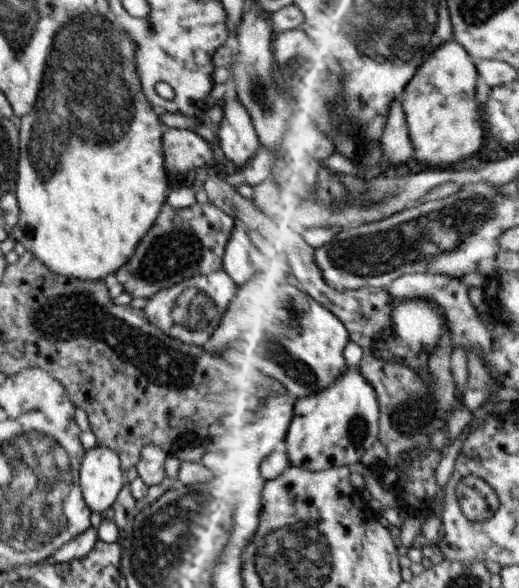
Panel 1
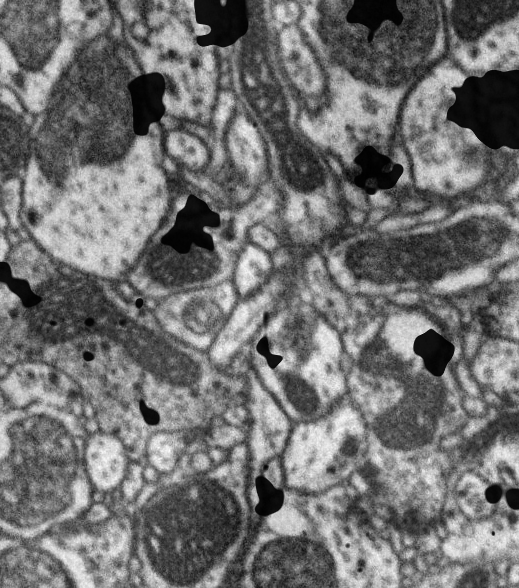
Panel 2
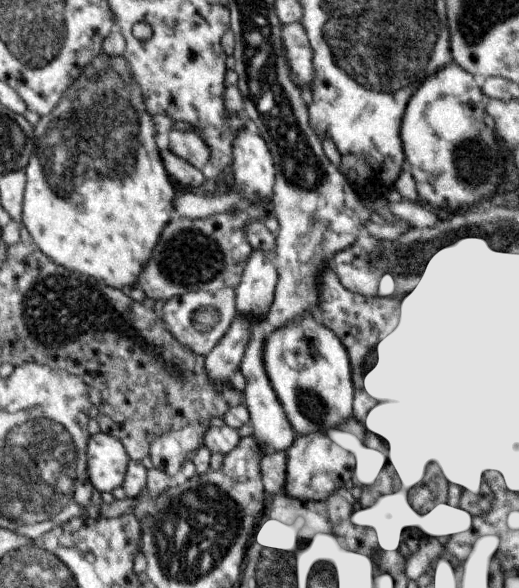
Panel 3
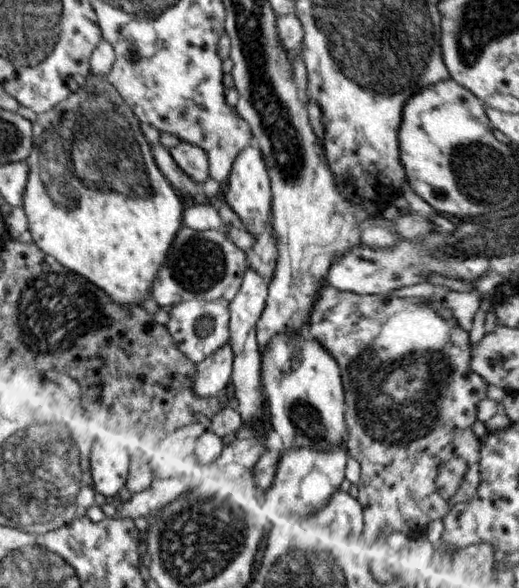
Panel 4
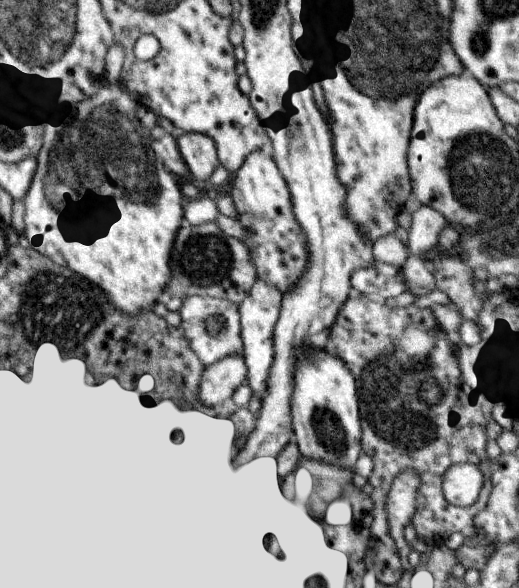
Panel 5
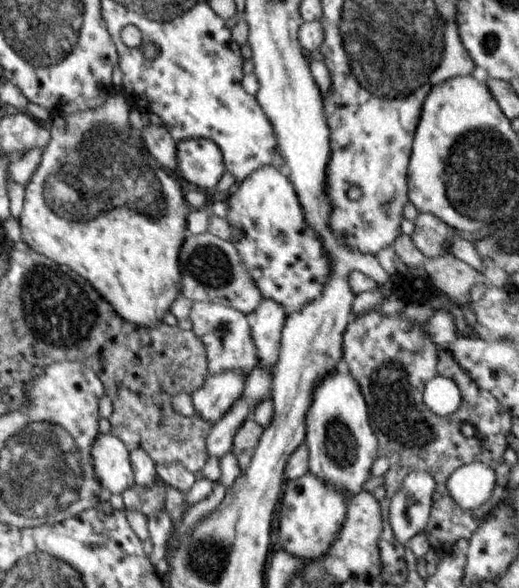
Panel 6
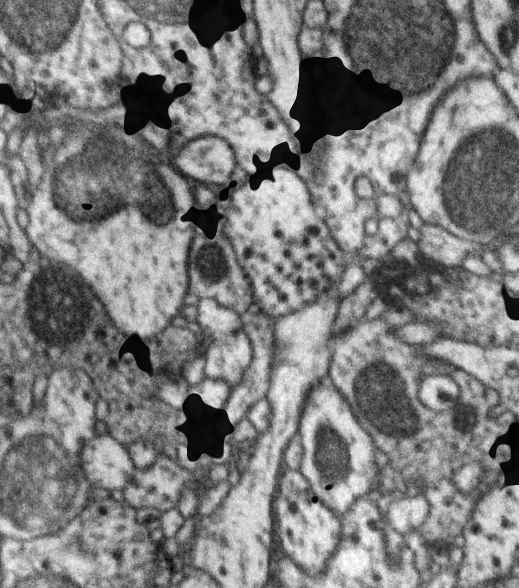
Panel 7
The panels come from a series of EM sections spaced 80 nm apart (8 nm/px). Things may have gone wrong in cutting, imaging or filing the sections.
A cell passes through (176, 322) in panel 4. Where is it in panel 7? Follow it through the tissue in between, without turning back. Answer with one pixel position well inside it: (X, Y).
(226, 357)

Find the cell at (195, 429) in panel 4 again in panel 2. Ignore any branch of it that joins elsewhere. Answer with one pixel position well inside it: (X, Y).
(163, 452)

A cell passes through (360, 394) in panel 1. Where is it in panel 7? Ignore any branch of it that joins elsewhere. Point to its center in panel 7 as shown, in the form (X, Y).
(307, 531)

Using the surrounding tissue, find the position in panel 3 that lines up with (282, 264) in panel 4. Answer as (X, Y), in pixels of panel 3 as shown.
(296, 261)

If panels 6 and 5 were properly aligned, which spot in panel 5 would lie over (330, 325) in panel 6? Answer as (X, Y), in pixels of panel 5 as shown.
(325, 323)

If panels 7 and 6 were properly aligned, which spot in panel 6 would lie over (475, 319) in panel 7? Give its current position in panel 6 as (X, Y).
(477, 320)

